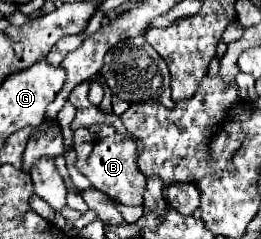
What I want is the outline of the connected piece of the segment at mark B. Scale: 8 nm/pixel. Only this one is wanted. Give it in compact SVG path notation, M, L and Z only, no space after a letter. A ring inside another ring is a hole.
M118 133L112 137L100 139L94 145L90 157L86 161L76 161L76 167L84 177L88 177L88 181L92 183L94 189L106 193L114 201L128 205L128 207L136 207L136 205L144 203L142 195L144 195L144 187L146 187L146 177L142 175L142 171L138 171L138 165L136 165L134 139L128 139L128 137L118 135Z

